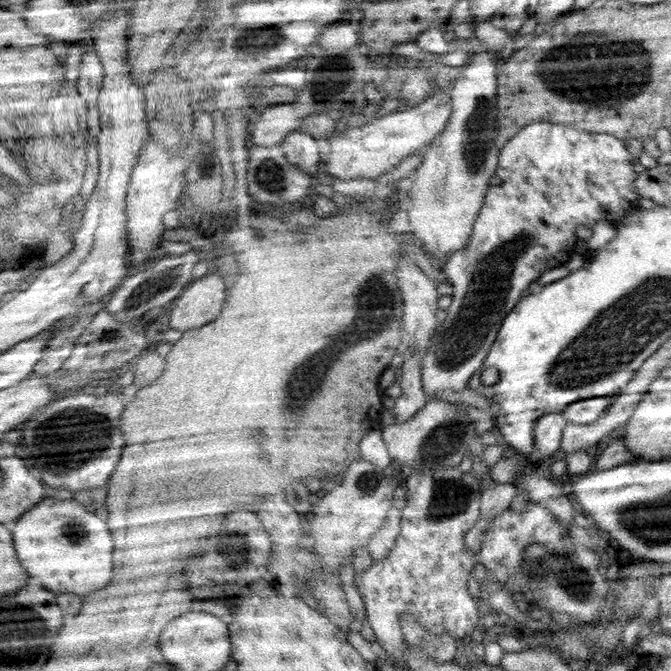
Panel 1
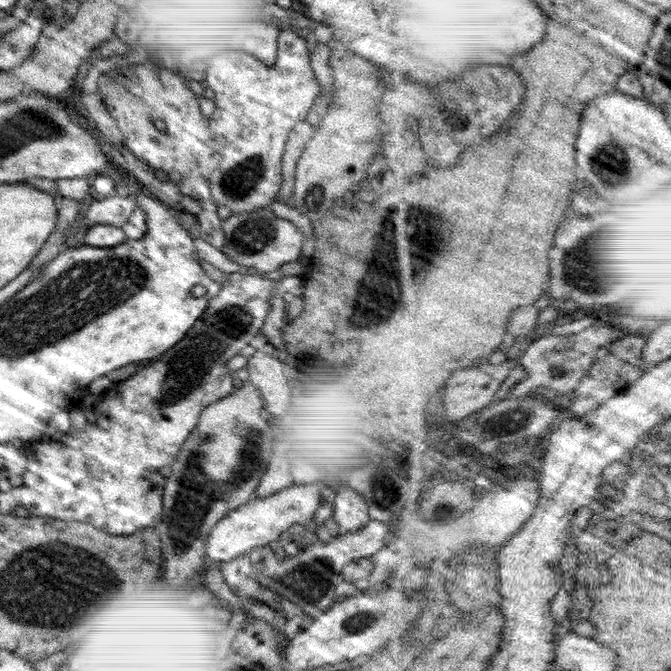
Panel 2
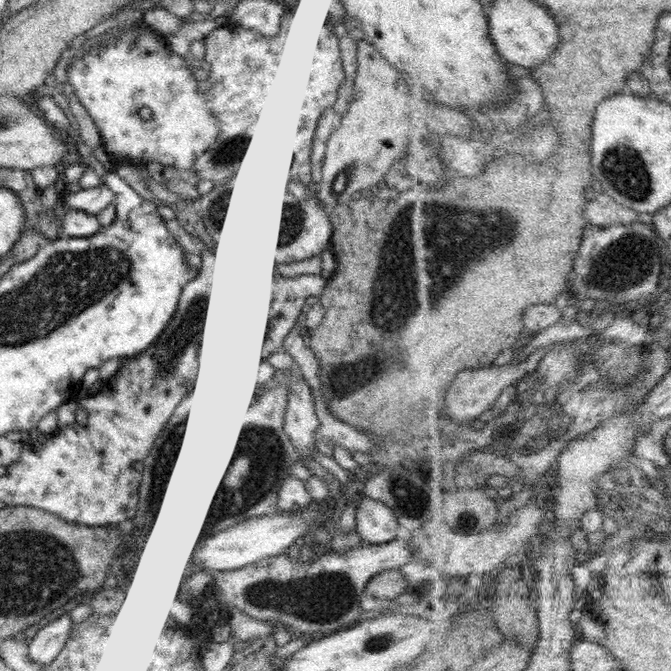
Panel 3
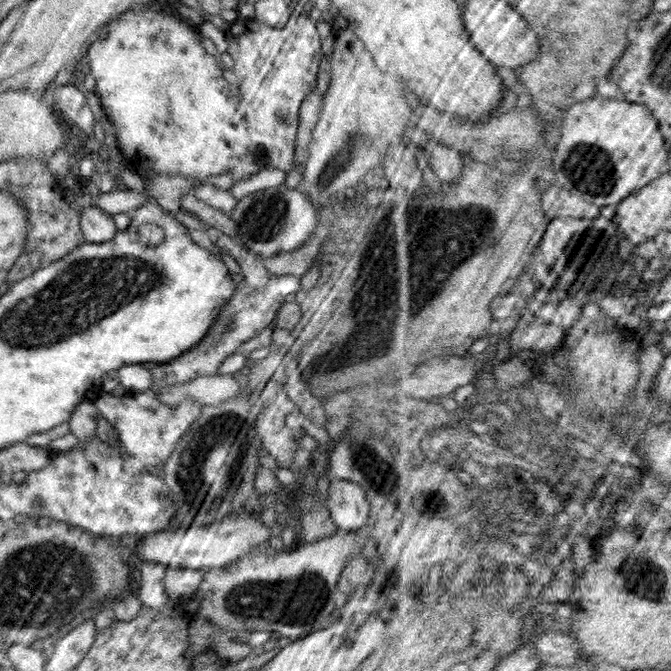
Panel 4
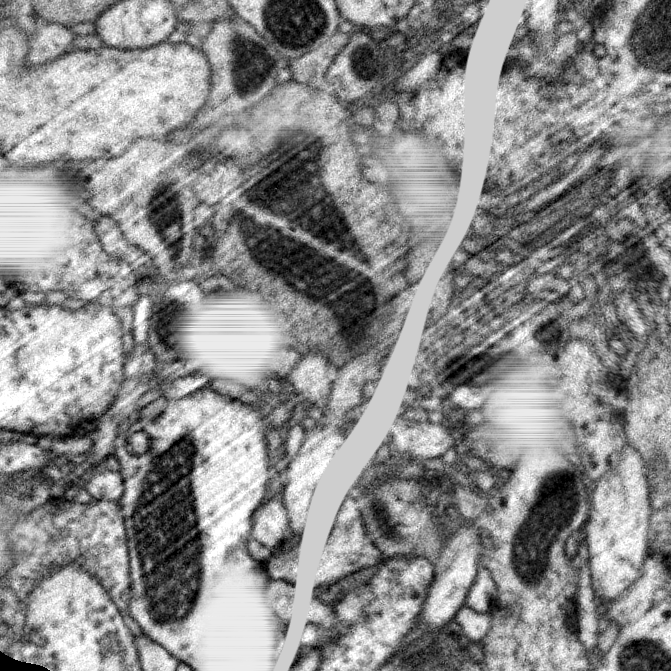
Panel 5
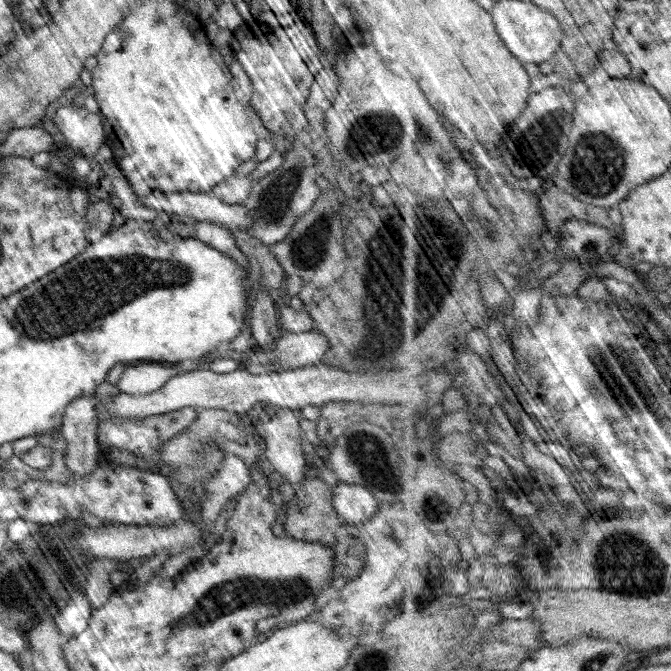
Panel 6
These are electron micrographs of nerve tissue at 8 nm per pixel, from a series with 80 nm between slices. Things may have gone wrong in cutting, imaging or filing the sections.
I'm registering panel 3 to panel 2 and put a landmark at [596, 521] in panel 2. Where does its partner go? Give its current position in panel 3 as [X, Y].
[609, 531]

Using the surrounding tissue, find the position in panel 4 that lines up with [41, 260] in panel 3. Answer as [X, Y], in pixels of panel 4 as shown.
[54, 267]

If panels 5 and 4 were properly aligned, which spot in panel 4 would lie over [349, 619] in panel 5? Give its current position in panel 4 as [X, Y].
[95, 473]

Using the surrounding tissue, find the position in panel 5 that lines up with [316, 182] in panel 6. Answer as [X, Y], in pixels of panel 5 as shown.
[177, 275]

